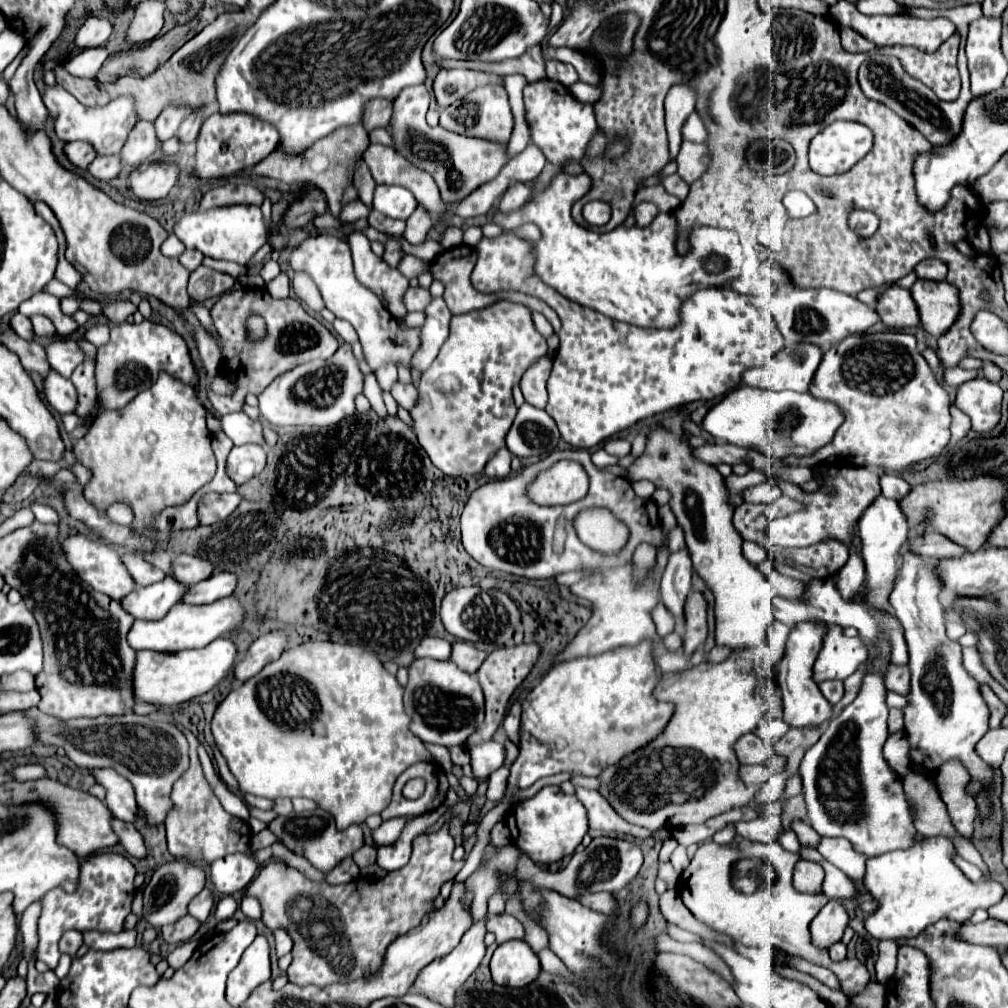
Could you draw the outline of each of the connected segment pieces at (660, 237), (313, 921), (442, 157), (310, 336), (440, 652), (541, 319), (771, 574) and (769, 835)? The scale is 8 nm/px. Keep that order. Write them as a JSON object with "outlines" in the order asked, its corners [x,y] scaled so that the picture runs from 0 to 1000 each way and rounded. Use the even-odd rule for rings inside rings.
{"outlines":[[[[552,174],[546,184],[532,191],[518,207],[500,213],[492,211],[490,221],[502,229],[516,225],[518,221],[530,221],[538,229],[538,237],[530,241],[532,247],[532,271],[536,277],[550,285],[556,293],[581,303],[609,318],[617,318],[631,324],[667,326],[675,318],[675,305],[685,291],[692,287],[722,285],[734,275],[736,267],[736,243],[732,231],[712,225],[690,224],[684,235],[685,249],[673,253],[673,221],[669,211],[653,211],[645,225],[611,225],[607,231],[589,231],[575,223],[569,223],[565,213],[567,203],[579,195],[585,188],[585,176],[575,174]],[[702,251],[714,251],[722,257],[718,271],[702,271],[696,265],[696,257]]],[[[445,814],[442,815],[435,826],[423,826],[413,830],[407,854],[399,862],[387,864],[373,874],[355,870],[341,878],[325,878],[321,874],[317,876],[302,870],[296,862],[286,860],[278,854],[268,854],[266,858],[262,858],[256,870],[248,876],[248,888],[254,890],[260,898],[262,918],[266,922],[284,922],[286,928],[292,932],[290,955],[284,963],[288,975],[323,979],[329,975],[347,975],[351,971],[375,965],[385,938],[393,930],[417,918],[419,910],[429,904],[429,890],[437,886],[437,878],[444,872],[450,872],[450,868],[460,858],[460,854],[450,856],[448,852],[450,834],[445,827],[445,817]]],[[[411,84],[399,88],[399,92],[391,98],[391,112],[387,118],[387,134],[391,140],[391,146],[399,156],[403,156],[409,164],[415,168],[421,168],[427,172],[437,188],[437,193],[440,199],[456,199],[464,191],[468,191],[472,186],[488,180],[498,164],[504,162],[502,156],[502,144],[494,144],[488,140],[478,140],[470,136],[458,136],[452,132],[446,132],[438,126],[425,126],[421,116],[421,96],[425,96],[427,90],[423,84]]],[[[238,287],[222,291],[208,307],[208,313],[220,334],[218,340],[220,340],[220,354],[224,356],[224,374],[236,380],[236,388],[230,394],[218,394],[206,388],[206,398],[218,412],[238,408],[244,390],[258,392],[276,372],[310,356],[325,356],[337,344],[333,334],[317,318],[308,314],[294,297],[290,295],[272,297],[264,287]],[[246,311],[256,311],[264,316],[266,332],[256,340],[244,338],[242,318]],[[226,354],[238,356],[238,362],[232,364],[228,370],[226,370]]],[[[419,634],[415,644],[411,646],[413,652],[429,652],[429,654],[444,654],[446,652],[446,638],[442,634]]],[[[528,311],[528,314],[530,314],[530,322],[532,322],[532,326],[540,332],[540,334],[546,334],[550,328],[548,328],[548,322],[544,320],[544,316],[538,313],[538,311]]],[[[762,555],[756,557],[756,559],[752,559],[750,564],[754,564],[754,566],[760,570],[760,574],[766,578],[766,582],[770,584],[772,590],[782,592],[782,594],[788,594],[788,592],[794,592],[794,590],[796,590],[798,580],[796,580],[794,576],[790,576],[790,574],[784,574],[784,572],[780,572],[780,570],[774,570],[774,568],[766,563],[766,559],[764,559]]],[[[752,811],[746,814],[734,814],[730,816],[730,826],[744,834],[770,836],[776,826],[776,814],[774,811]]]]}

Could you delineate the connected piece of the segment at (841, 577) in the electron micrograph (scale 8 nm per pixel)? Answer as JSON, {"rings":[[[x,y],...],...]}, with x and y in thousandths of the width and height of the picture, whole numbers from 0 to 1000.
{"rings":[[[847,531],[845,541],[843,541],[843,555],[831,566],[829,580],[835,588],[835,592],[839,596],[845,596],[845,592],[849,590],[849,586],[855,578],[857,578],[857,557],[855,557],[855,551],[853,551],[853,533]]]}

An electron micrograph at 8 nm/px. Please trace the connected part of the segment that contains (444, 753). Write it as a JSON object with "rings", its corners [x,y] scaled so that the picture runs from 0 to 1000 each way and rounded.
{"rings":[[[422,737],[424,744],[433,752],[436,760],[443,767],[448,766],[448,756],[445,743],[437,739]]]}

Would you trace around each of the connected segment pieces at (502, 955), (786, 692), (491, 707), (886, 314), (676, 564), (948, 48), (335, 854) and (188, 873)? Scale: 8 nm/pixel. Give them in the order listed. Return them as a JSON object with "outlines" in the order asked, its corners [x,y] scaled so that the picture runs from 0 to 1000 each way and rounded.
{"outlines":[[[[504,934],[496,938],[486,953],[488,973],[498,979],[522,979],[530,975],[538,963],[534,947],[518,934]]],[[[796,616],[796,620],[790,620],[780,636],[780,644],[778,644],[778,652],[774,654],[774,658],[770,660],[770,676],[776,688],[776,695],[778,695],[778,715],[784,721],[812,721],[819,715],[823,715],[827,711],[825,705],[825,697],[813,688],[812,680],[806,676],[806,662],[808,656],[812,652],[812,644],[815,644],[815,620],[812,620],[810,616]]],[[[518,638],[518,640],[510,640],[510,642],[494,642],[490,644],[482,656],[476,660],[472,672],[474,672],[474,678],[478,680],[478,686],[480,686],[480,695],[482,695],[482,711],[478,715],[478,721],[474,721],[468,729],[466,729],[466,735],[462,735],[462,739],[474,739],[478,735],[486,735],[490,731],[490,727],[494,725],[500,709],[502,709],[502,701],[504,701],[504,695],[508,691],[508,688],[516,682],[516,678],[522,674],[522,670],[526,668],[528,660],[534,656],[534,650],[536,650],[536,642],[532,638]]],[[[883,283],[881,287],[877,287],[877,291],[873,291],[867,307],[879,324],[899,326],[899,324],[913,322],[911,305],[909,305],[903,289],[893,283]]],[[[679,543],[671,549],[665,549],[655,580],[657,598],[671,610],[671,614],[679,614],[679,598],[687,586],[685,576],[687,576],[687,557],[683,545]]],[[[942,37],[929,49],[929,53],[917,53],[909,47],[893,47],[893,61],[899,72],[921,84],[933,98],[946,100],[952,92],[952,74],[948,68],[950,37]]],[[[312,803],[312,805],[300,805],[300,807],[288,807],[288,809],[280,809],[274,814],[268,816],[266,820],[272,828],[276,828],[280,832],[280,836],[290,842],[296,848],[302,848],[313,862],[317,862],[319,866],[327,864],[331,858],[335,858],[335,854],[339,854],[343,848],[349,850],[349,846],[353,842],[359,840],[359,820],[357,818],[347,818],[347,822],[335,824],[331,818],[331,811],[327,811],[327,807],[323,807],[321,803]]],[[[177,850],[165,854],[151,866],[149,874],[143,880],[143,902],[141,902],[143,912],[153,922],[177,914],[187,906],[187,896],[202,882],[202,878],[204,878],[204,864],[198,858],[188,858],[188,854],[177,854]]]]}

